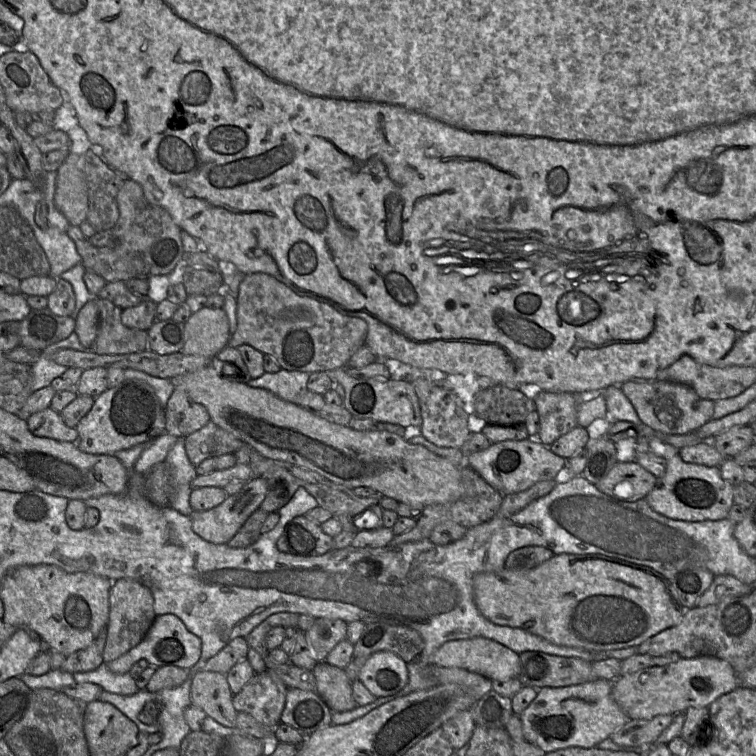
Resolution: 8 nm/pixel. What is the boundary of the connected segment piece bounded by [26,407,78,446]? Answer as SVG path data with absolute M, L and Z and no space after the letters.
M51 407L32 414L26 423L35 436L73 442L77 446L78 432L76 428L67 426L60 413L55 412Z

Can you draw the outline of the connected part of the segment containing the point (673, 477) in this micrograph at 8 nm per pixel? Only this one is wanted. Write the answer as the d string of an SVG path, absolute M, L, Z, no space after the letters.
M669 444L661 446L660 456L666 459L666 471L657 478L653 489L644 498L649 506L655 512L674 520L698 522L727 519L734 504L734 486L721 477L719 467L684 462L678 451Z

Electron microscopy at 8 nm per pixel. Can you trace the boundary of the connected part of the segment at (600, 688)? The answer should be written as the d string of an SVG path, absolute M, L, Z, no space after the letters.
M595 679L579 685L537 689L536 698L519 715L525 740L550 753L570 747L594 748L610 738L630 720L612 696L612 682Z

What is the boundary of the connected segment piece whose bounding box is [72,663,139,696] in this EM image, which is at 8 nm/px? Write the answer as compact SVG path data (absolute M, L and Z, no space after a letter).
M106 663L88 672L73 673L76 684L93 683L103 690L119 695L133 695L139 691L134 678L129 673L116 674L109 670Z

